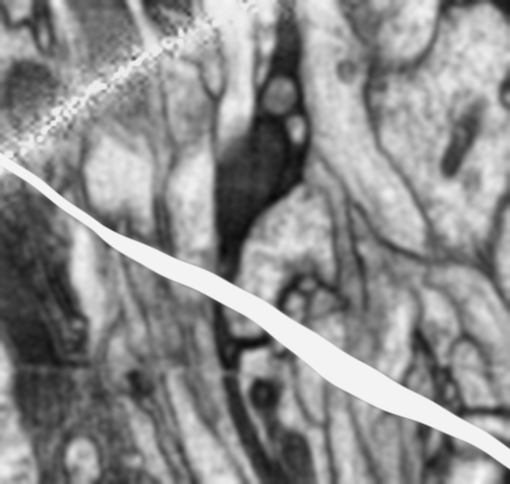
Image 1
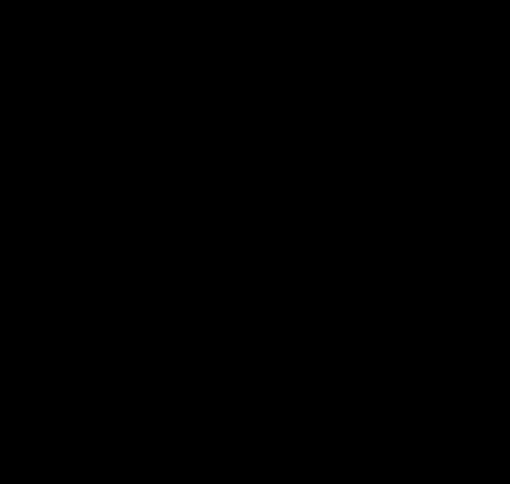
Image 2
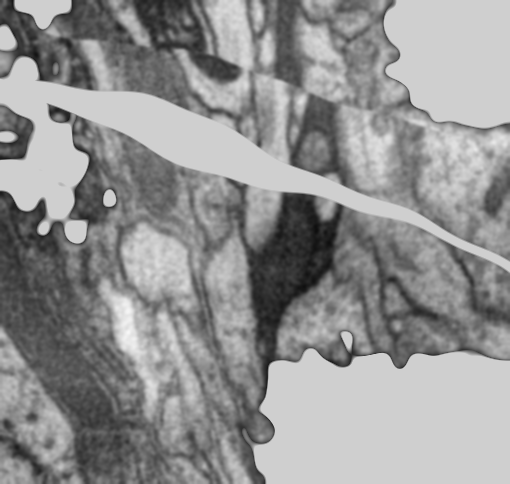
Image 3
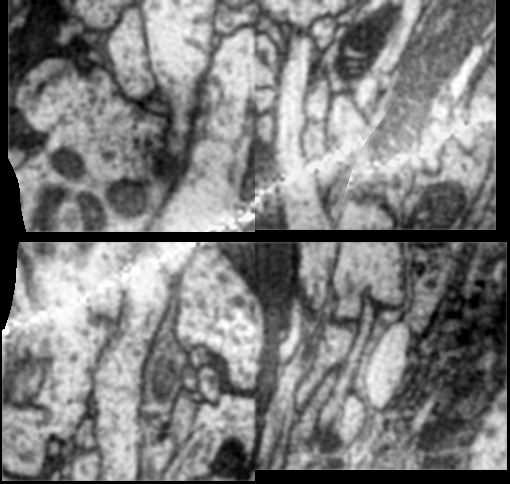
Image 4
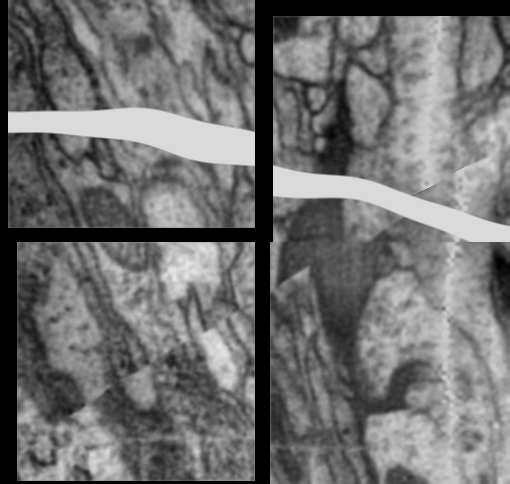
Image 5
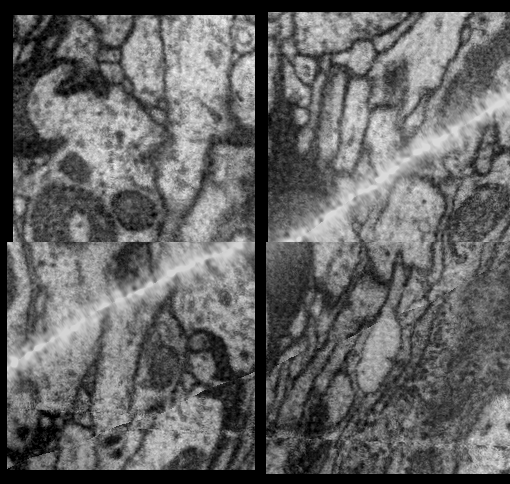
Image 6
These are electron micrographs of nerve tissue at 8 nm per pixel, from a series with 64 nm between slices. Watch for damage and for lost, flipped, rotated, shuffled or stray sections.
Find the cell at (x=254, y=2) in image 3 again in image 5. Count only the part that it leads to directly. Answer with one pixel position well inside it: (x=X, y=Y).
(x=316, y=97)

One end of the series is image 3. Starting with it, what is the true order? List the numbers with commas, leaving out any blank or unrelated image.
3, 1, 4, 6, 5

